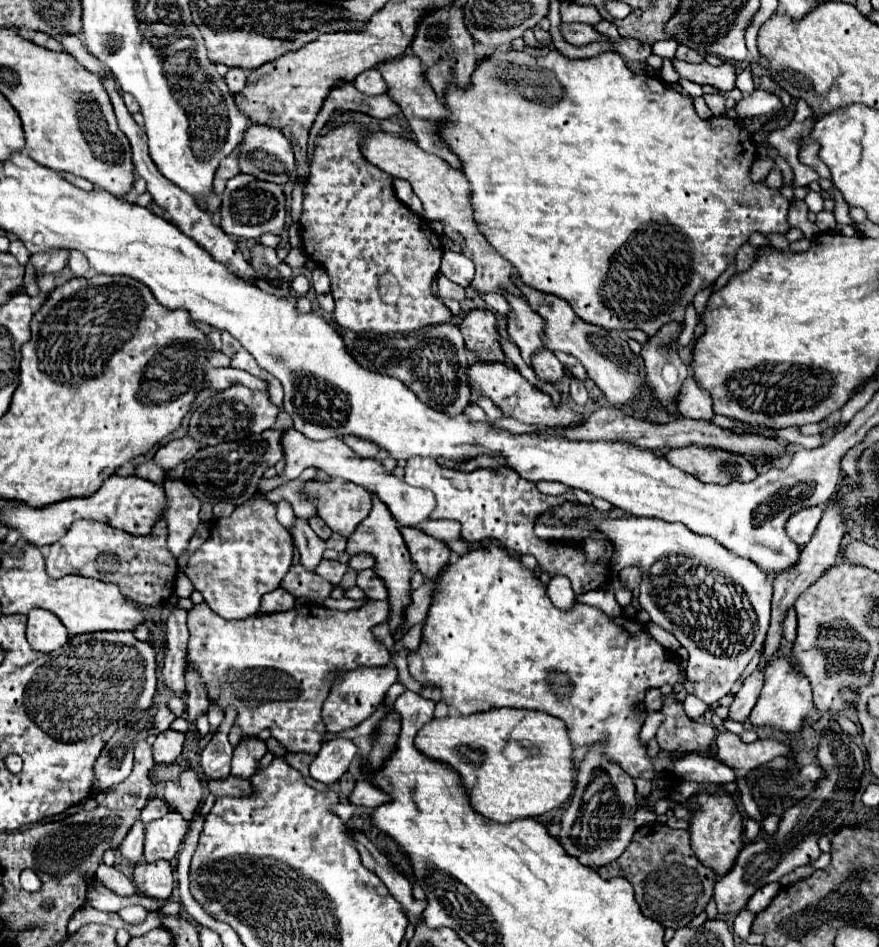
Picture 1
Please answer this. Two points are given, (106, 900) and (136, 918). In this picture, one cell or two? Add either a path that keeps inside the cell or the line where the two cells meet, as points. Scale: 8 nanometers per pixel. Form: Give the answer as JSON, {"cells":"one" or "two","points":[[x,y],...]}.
{"cells":"two","points":[[118,913],[125,907],[130,907],[133,905],[144,905],[144,908],[146,908],[146,910],[149,911]]}

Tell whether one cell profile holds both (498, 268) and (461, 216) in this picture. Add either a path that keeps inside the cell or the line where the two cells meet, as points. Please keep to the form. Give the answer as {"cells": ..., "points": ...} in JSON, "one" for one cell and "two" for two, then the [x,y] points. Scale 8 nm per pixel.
{"cells":"one","points":[[475,246]]}

